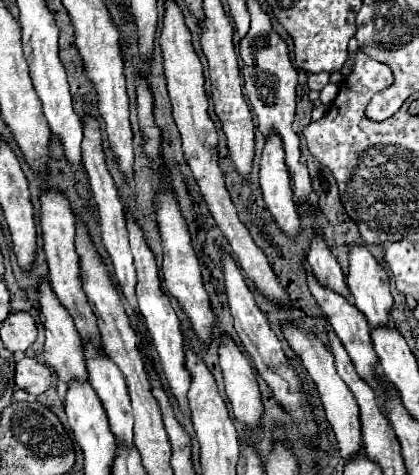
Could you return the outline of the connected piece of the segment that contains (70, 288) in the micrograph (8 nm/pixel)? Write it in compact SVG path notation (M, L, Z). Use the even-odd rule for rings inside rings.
M45 192L41 196L41 230L43 230L43 250L45 250L47 264L49 264L49 284L55 292L55 296L59 298L59 302L67 308L69 316L73 318L81 340L93 344L95 348L101 348L97 320L95 320L95 314L83 292L81 258L75 250L75 218L71 214L69 202L59 192Z

